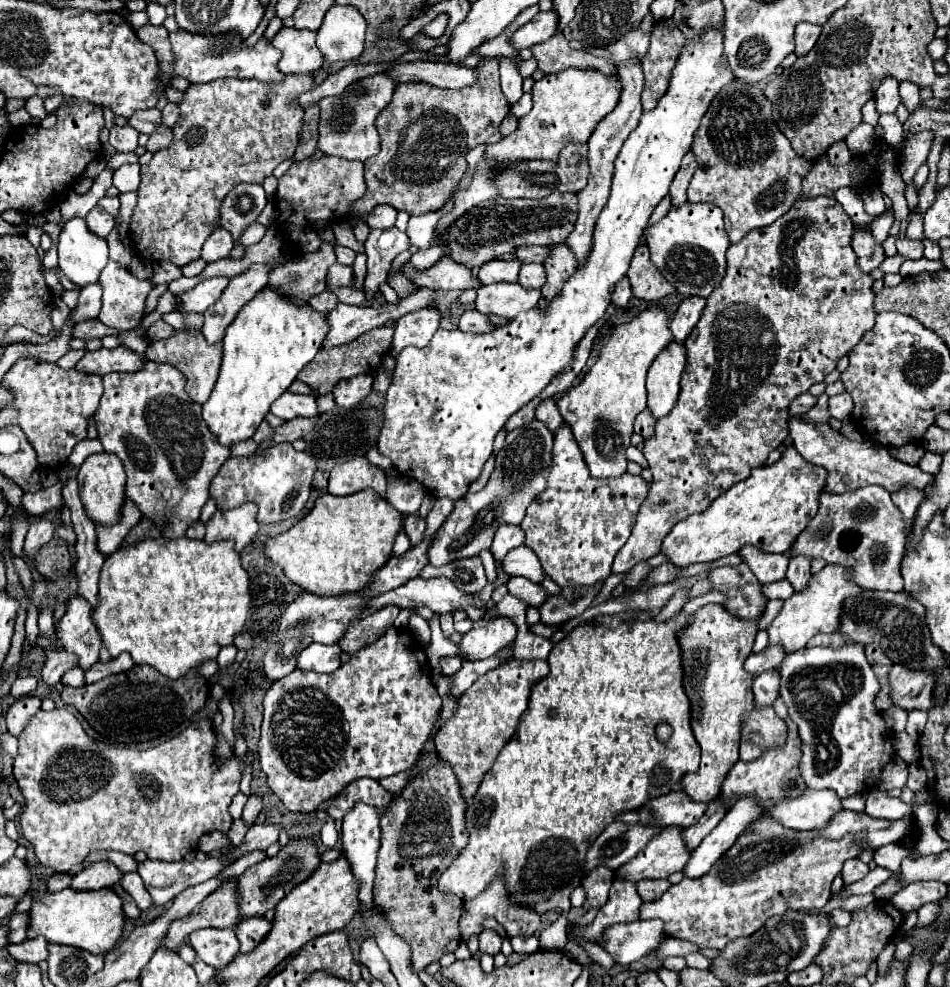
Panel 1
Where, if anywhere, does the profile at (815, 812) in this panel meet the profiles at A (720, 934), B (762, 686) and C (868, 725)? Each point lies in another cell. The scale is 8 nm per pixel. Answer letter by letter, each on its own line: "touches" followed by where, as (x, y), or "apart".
A: touches (805, 830)
B: apart
C: touches (827, 788)

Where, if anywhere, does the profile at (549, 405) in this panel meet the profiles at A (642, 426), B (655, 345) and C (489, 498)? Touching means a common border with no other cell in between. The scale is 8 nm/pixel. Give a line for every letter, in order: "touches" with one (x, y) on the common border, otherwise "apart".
A: apart
B: touches (559, 411)
C: touches (545, 425)

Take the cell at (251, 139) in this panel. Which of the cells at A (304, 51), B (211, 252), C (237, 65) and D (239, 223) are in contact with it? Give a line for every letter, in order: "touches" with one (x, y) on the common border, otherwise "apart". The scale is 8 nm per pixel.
A: touches (299, 73)
B: touches (206, 240)
C: touches (241, 78)
D: touches (229, 191)

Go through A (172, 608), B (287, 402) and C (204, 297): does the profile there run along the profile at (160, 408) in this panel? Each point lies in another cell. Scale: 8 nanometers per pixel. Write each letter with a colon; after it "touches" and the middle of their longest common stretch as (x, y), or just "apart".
A: touches (172, 538)
B: apart
C: apart

